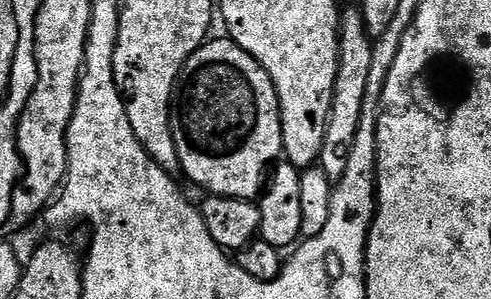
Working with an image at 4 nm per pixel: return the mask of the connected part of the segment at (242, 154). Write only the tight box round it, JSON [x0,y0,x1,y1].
[172,37,283,200]

